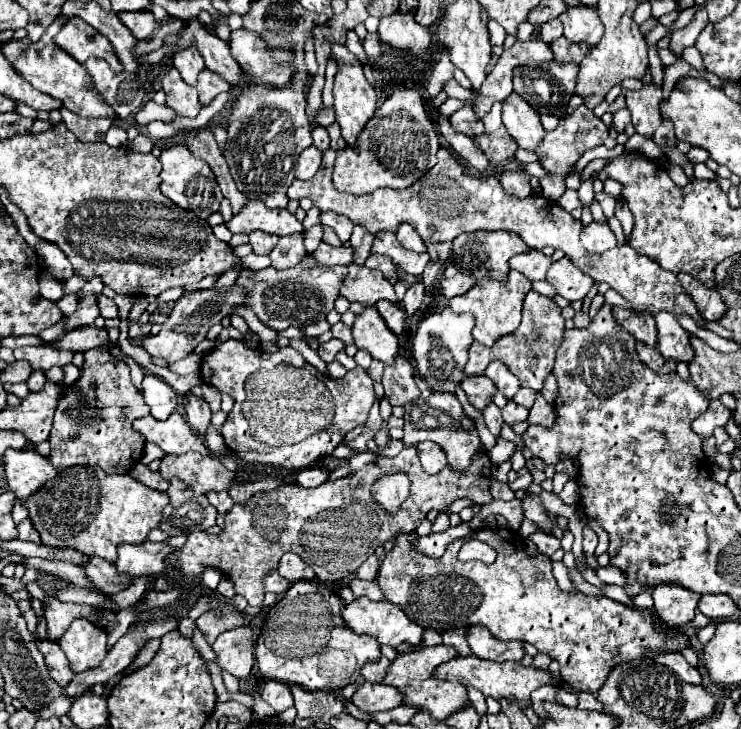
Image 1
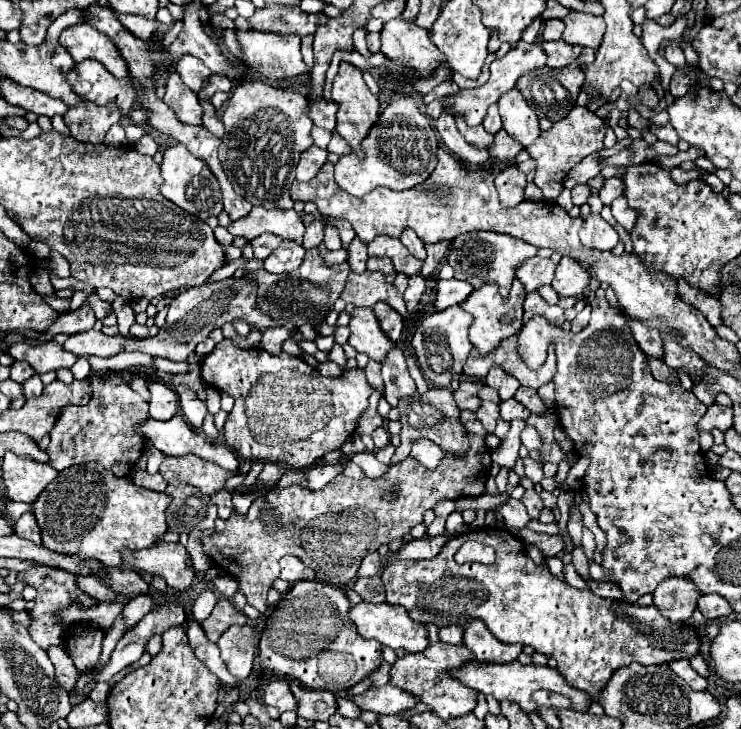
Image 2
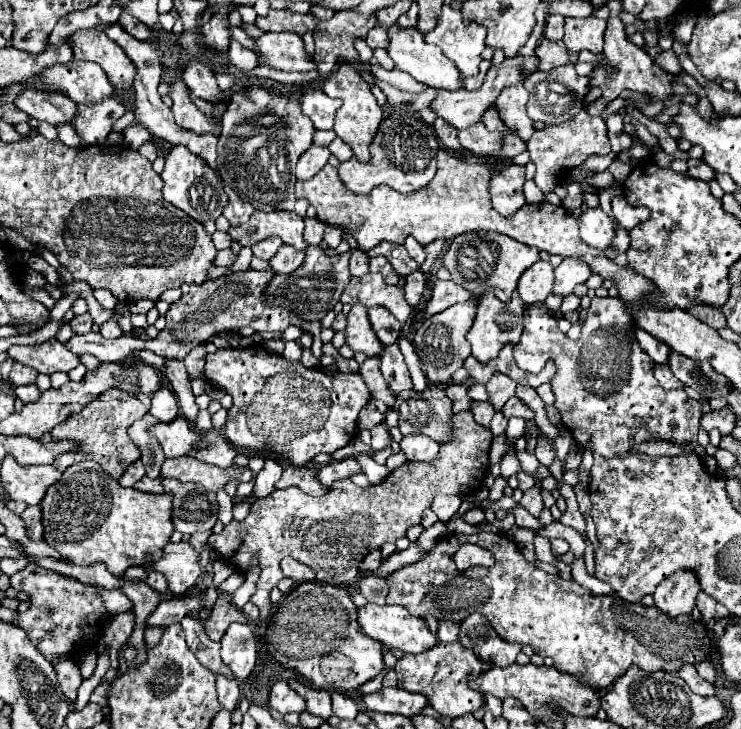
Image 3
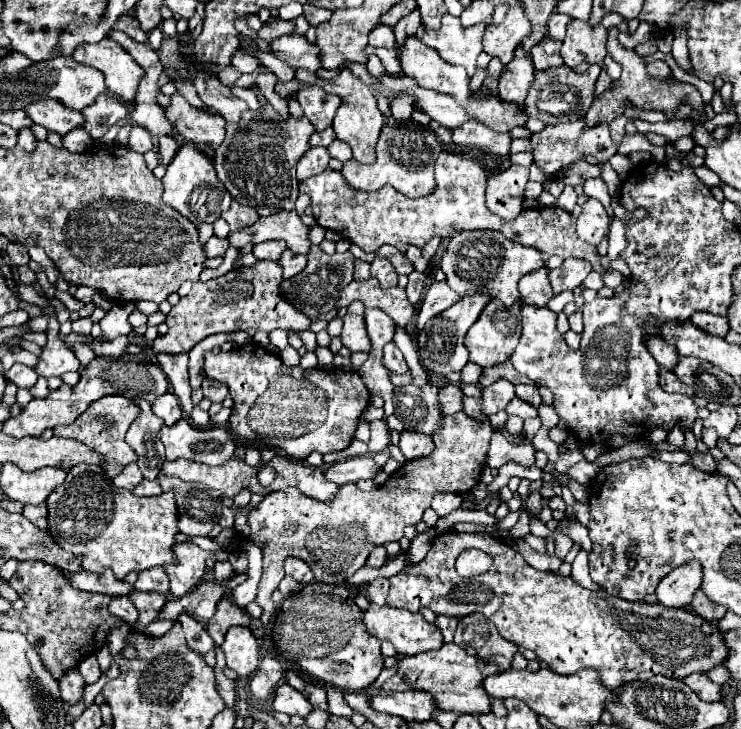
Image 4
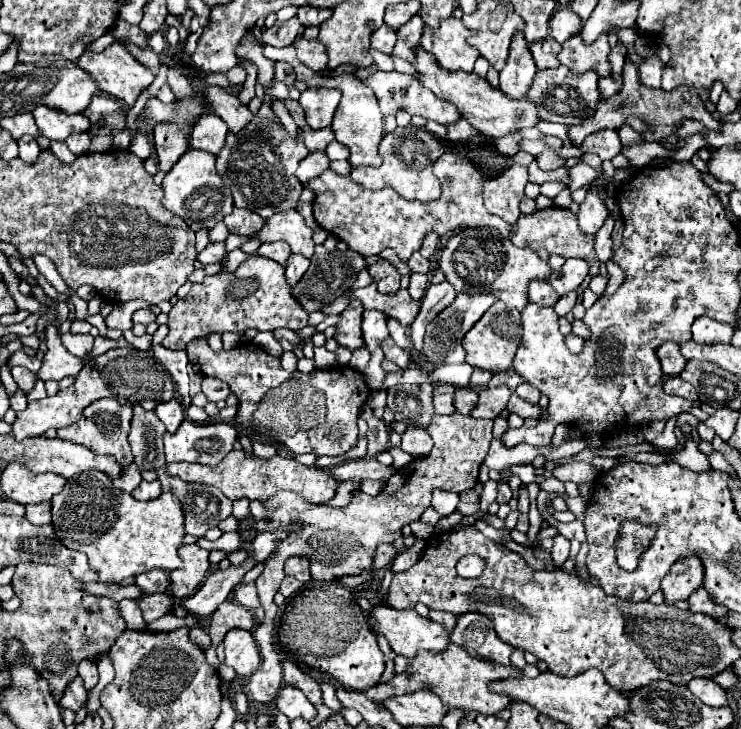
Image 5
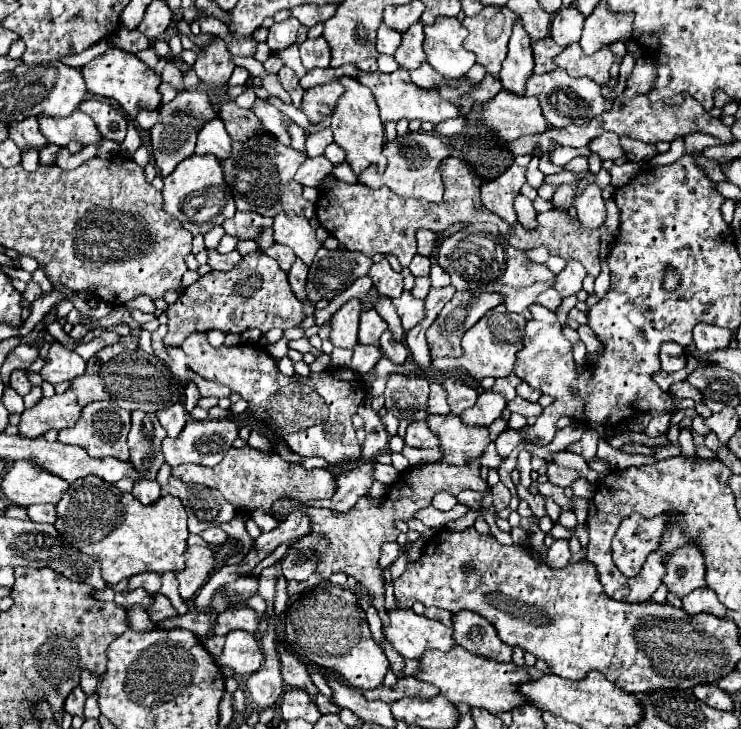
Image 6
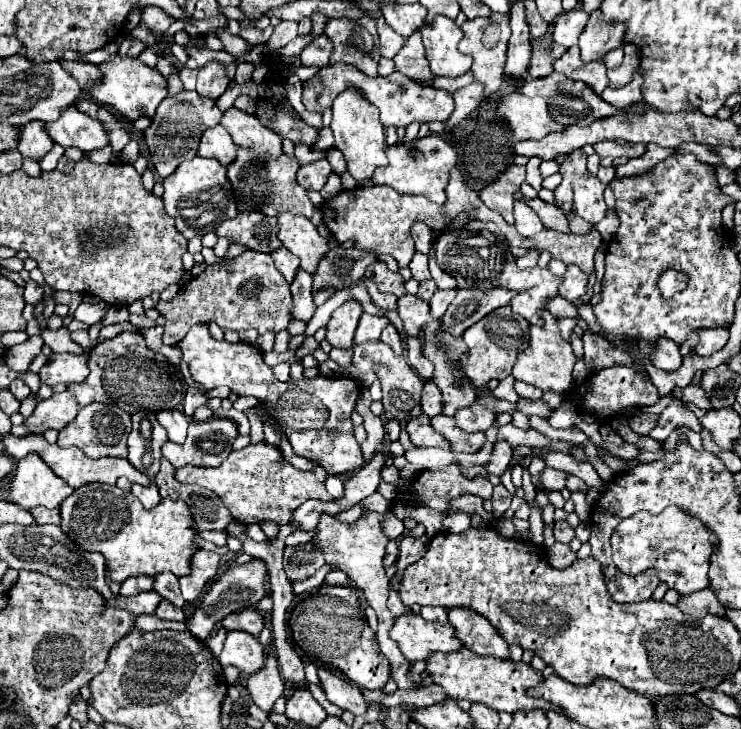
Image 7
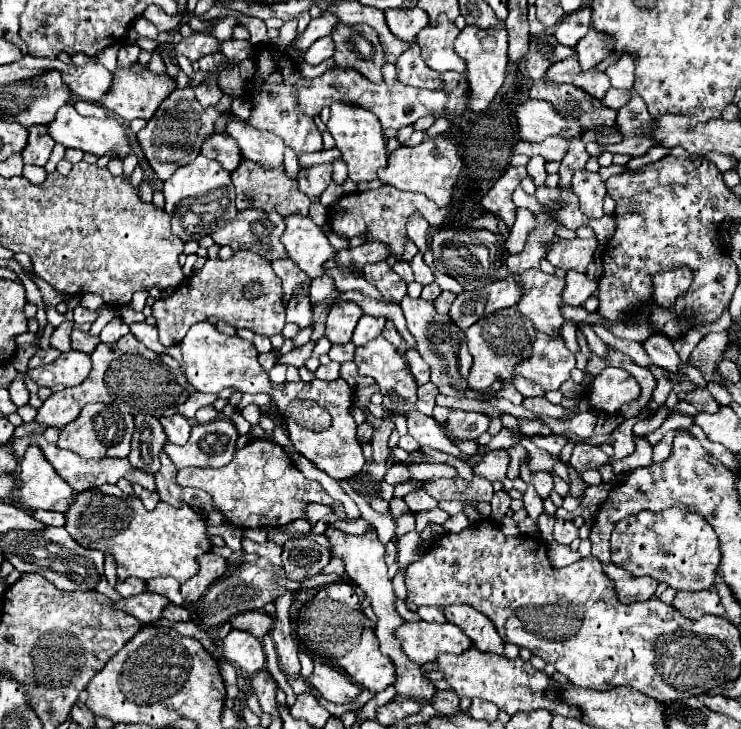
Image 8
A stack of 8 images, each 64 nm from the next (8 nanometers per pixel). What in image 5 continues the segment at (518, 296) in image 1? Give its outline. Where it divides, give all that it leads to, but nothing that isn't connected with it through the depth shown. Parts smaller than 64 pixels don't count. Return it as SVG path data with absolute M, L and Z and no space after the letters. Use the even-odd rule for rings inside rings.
M496 302L492 304L492 308L468 330L468 334L462 340L462 346L466 350L466 362L470 366L480 366L486 368L490 372L500 372L500 370L508 370L512 366L512 358L516 354L516 348L520 344L520 312L518 310L508 310L504 302Z

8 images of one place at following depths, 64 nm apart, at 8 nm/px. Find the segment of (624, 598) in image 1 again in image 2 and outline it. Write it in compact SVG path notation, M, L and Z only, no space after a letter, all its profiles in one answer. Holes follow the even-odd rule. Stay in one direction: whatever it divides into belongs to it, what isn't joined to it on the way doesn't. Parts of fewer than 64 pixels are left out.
M590 582L590 588L592 588L594 594L603 598L623 599L623 593L620 592L620 588L616 588L616 584L612 584L612 582Z

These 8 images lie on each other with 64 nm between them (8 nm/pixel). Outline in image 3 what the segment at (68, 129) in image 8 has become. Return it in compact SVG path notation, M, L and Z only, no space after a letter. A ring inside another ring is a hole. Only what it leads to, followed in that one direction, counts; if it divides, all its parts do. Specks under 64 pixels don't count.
M32 88L22 90L22 94L16 96L14 104L28 116L36 120L46 120L52 126L60 122L70 122L76 114L76 104L72 104L68 96L56 92L40 92Z

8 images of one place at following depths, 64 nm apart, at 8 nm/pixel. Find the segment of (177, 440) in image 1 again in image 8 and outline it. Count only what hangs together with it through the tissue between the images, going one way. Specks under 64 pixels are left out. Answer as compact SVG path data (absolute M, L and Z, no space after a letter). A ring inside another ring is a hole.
M212 420L192 426L190 438L184 446L168 442L164 446L164 452L170 456L178 470L188 466L220 468L232 460L236 440L238 430L230 420Z

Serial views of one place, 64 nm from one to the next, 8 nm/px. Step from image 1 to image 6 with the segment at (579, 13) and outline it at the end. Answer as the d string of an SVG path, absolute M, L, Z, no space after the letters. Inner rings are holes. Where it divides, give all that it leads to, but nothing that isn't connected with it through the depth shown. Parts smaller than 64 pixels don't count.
M570 44L556 56L556 64L560 68L566 68L570 76L588 76L598 84L606 84L610 80L610 66L614 62L614 54L610 48L600 48L600 52L594 52L592 56L584 56L580 44Z

